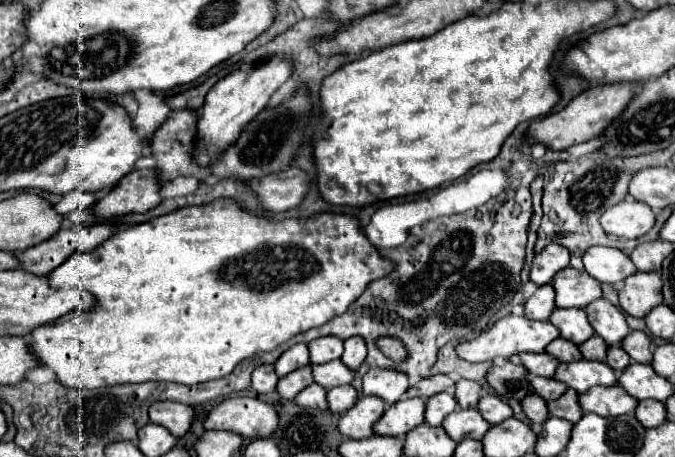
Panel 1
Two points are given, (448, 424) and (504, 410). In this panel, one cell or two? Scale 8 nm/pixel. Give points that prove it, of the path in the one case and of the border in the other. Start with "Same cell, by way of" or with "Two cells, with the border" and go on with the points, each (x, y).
Two cells, with the border (477, 409), (478, 412), (482, 415), (482, 418), (485, 418), (486, 422), (488, 422), (488, 424), (491, 425)

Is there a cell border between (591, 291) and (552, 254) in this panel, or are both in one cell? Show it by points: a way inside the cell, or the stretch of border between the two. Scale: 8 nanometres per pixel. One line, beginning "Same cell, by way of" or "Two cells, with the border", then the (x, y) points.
Two cells, with the border (551, 284), (552, 280), (554, 279), (554, 276), (560, 270), (567, 268), (569, 265)

